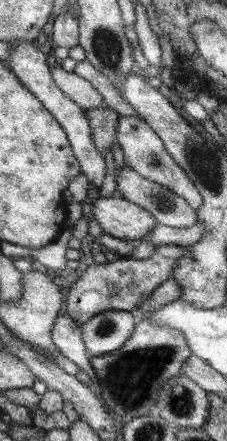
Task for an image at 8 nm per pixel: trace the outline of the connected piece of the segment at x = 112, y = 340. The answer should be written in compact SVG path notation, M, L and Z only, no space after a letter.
M108 310L94 314L82 324L82 337L90 356L120 350L135 333L138 315L129 311Z

